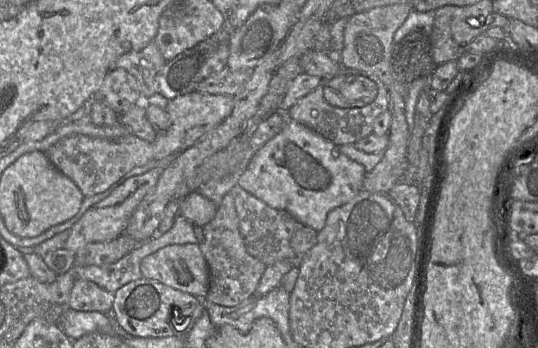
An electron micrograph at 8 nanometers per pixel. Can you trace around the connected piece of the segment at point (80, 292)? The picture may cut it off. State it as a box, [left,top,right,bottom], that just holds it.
[69,280,114,313]

